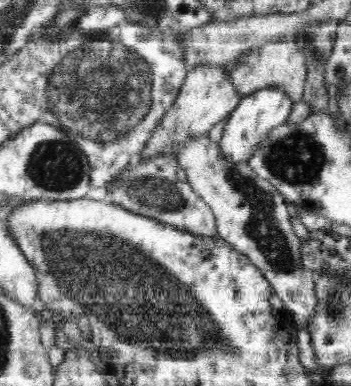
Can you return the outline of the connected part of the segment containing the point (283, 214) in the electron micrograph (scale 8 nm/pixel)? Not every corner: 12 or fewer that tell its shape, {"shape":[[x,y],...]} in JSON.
{"shape":[[208,135],[175,155],[217,234],[305,328],[304,267],[280,190]]}

